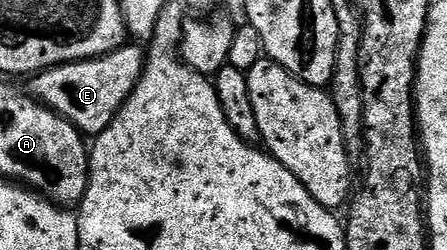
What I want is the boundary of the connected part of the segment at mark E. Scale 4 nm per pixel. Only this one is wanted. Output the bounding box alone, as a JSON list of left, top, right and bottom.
[28,49,137,136]

